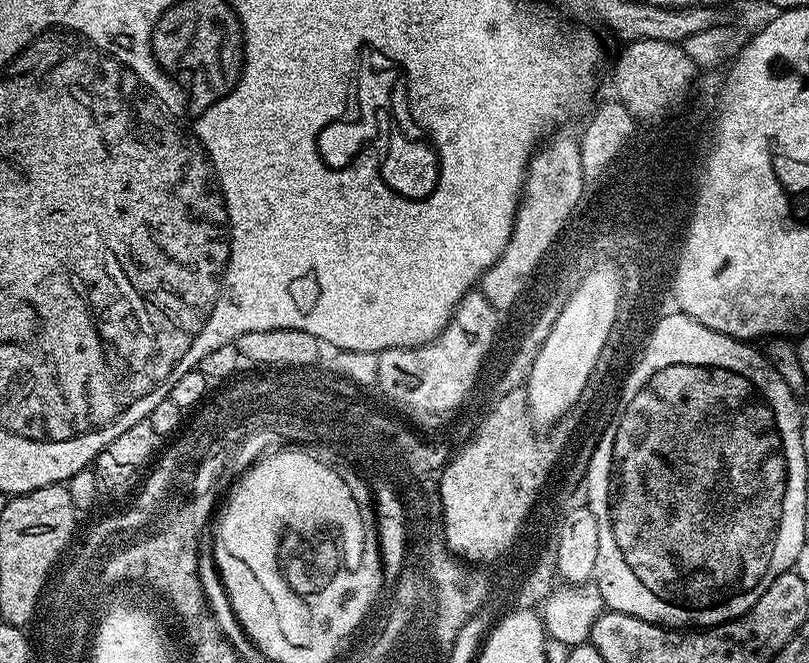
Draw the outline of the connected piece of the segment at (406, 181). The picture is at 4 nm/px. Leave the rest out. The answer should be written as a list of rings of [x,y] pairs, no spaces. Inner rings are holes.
[[[360,40],[360,48],[356,48],[356,56],[352,56],[352,72],[348,72],[348,92],[340,96],[340,112],[332,116],[332,120],[324,120],[320,128],[316,128],[316,136],[312,136],[312,152],[316,152],[316,160],[320,160],[320,168],[324,172],[348,172],[348,168],[356,168],[364,156],[372,156],[372,164],[376,164],[376,180],[396,196],[396,200],[404,200],[404,204],[428,204],[436,192],[440,192],[440,184],[444,184],[444,152],[440,152],[440,144],[436,144],[436,135],[432,133],[432,128],[416,116],[416,104],[410,104],[402,112],[400,126],[380,126],[378,122],[378,94],[374,90],[368,90],[368,98],[364,100],[362,94],[362,84],[364,84],[364,74],[366,74],[366,56],[362,56],[362,50],[372,50],[378,48],[380,44],[372,44],[372,40]],[[362,122],[378,122],[378,134],[374,140],[368,140],[364,146],[360,146],[348,162],[340,166],[332,166],[326,162],[320,150],[320,138],[322,134],[336,124],[362,124]]]

